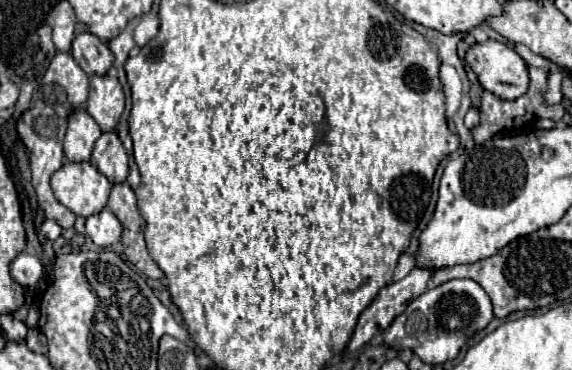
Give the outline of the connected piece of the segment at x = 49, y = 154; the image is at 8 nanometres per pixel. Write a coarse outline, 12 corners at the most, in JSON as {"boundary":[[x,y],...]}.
{"boundary":[[38,100],[18,134],[44,218],[74,228],[76,216],[52,194],[64,166],[66,118]]}

